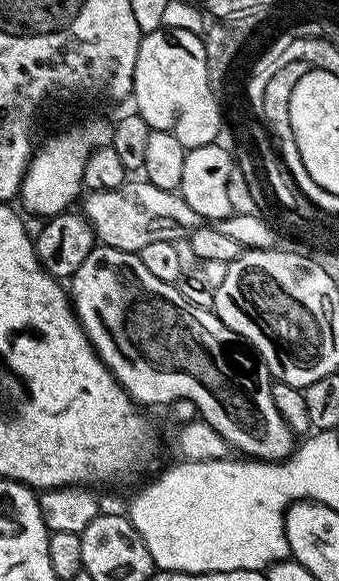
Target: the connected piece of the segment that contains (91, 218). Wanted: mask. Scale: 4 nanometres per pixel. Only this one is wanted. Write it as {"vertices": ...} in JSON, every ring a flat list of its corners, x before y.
{"vertices":[[137,178,134,182,126,182,115,190,89,192,84,197,83,215,93,227,94,237,104,247,136,252,138,254,150,242,174,242,188,237,199,226,199,218,191,206,177,192,159,190,159,186,151,186,148,180]]}

